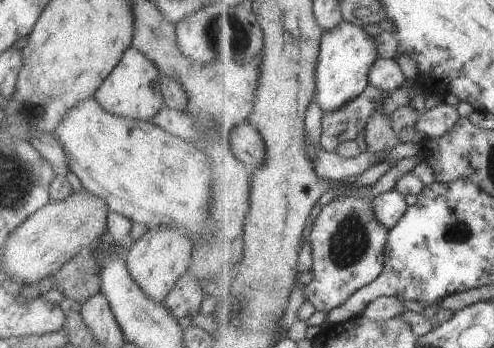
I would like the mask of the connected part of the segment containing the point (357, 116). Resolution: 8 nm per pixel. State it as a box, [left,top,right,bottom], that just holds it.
[322,84,385,152]

